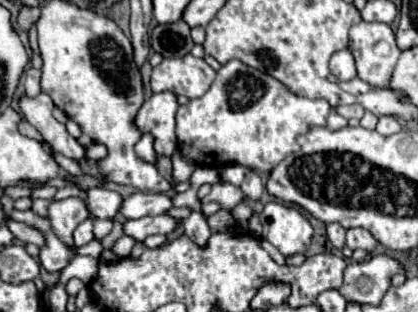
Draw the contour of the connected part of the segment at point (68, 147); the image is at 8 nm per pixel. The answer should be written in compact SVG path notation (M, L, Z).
M41 93L35 99L23 97L19 107L21 107L23 117L43 135L43 139L53 147L53 151L57 151L57 153L61 153L65 157L71 157L75 161L85 159L87 147L81 145L75 137L71 137L69 131L65 129L65 125L59 123L51 115L53 101L51 101L51 97L47 93Z

